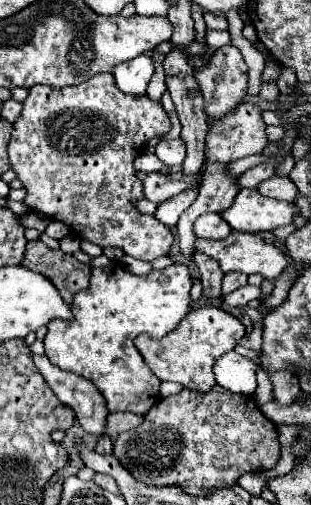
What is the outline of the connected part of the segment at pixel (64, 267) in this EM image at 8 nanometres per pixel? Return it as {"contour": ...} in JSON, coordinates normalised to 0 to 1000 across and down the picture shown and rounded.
{"contour":[[[129,475],[90,479],[71,527],[154,547],[193,574],[212,602],[232,598],[244,578],[283,570],[289,558],[289,527],[251,519],[225,503],[199,503],[199,495],[154,491]]]}

